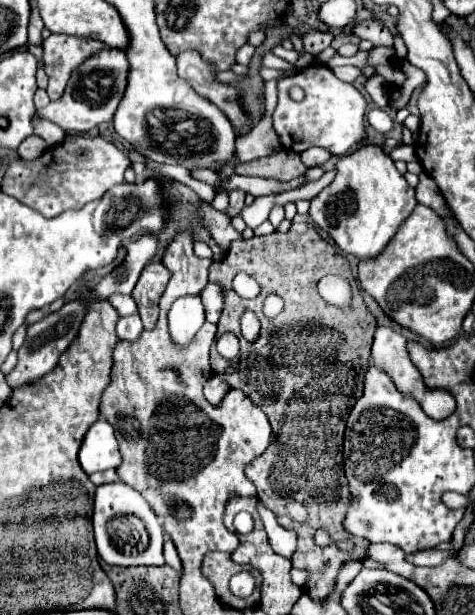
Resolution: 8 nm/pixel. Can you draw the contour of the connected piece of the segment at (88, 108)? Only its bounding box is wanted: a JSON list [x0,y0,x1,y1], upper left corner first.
[37,50,129,132]

